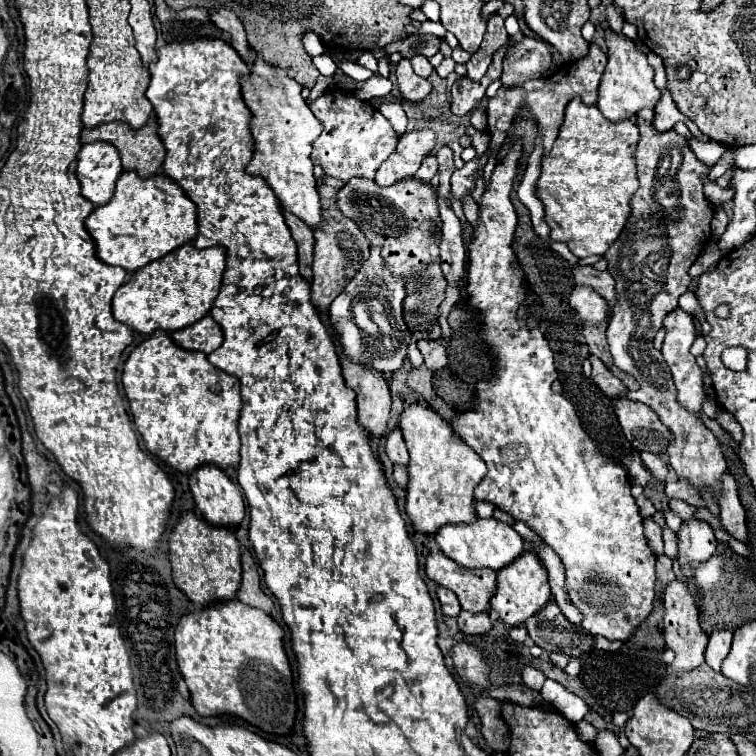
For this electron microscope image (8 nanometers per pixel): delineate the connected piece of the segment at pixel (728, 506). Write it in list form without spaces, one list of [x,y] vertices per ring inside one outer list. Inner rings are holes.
[[[730,473],[722,475],[722,523],[738,541],[746,541],[746,511],[738,499],[738,487]]]

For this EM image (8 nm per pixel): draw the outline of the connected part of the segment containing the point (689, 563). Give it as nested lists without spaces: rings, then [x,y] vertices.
[[[684,521],[678,531],[678,561],[682,567],[682,573],[686,577],[692,577],[696,567],[700,567],[702,561],[710,559],[710,555],[716,553],[718,541],[714,537],[714,531],[704,521]]]

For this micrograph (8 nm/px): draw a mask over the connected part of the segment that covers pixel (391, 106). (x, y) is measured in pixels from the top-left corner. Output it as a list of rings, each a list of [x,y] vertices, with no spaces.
[[[384,103],[384,105],[380,105],[378,109],[380,109],[380,113],[392,123],[392,127],[394,127],[394,131],[396,131],[398,135],[402,135],[402,133],[406,131],[408,117],[406,117],[406,113],[404,113],[404,109],[402,109],[400,103]]]

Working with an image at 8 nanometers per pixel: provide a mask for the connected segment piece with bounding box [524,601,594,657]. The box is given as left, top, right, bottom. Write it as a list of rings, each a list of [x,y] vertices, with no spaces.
[[[548,601],[542,611],[526,619],[530,639],[546,651],[564,651],[570,657],[578,657],[592,649],[592,635],[580,627],[574,627],[558,609],[554,601]]]

